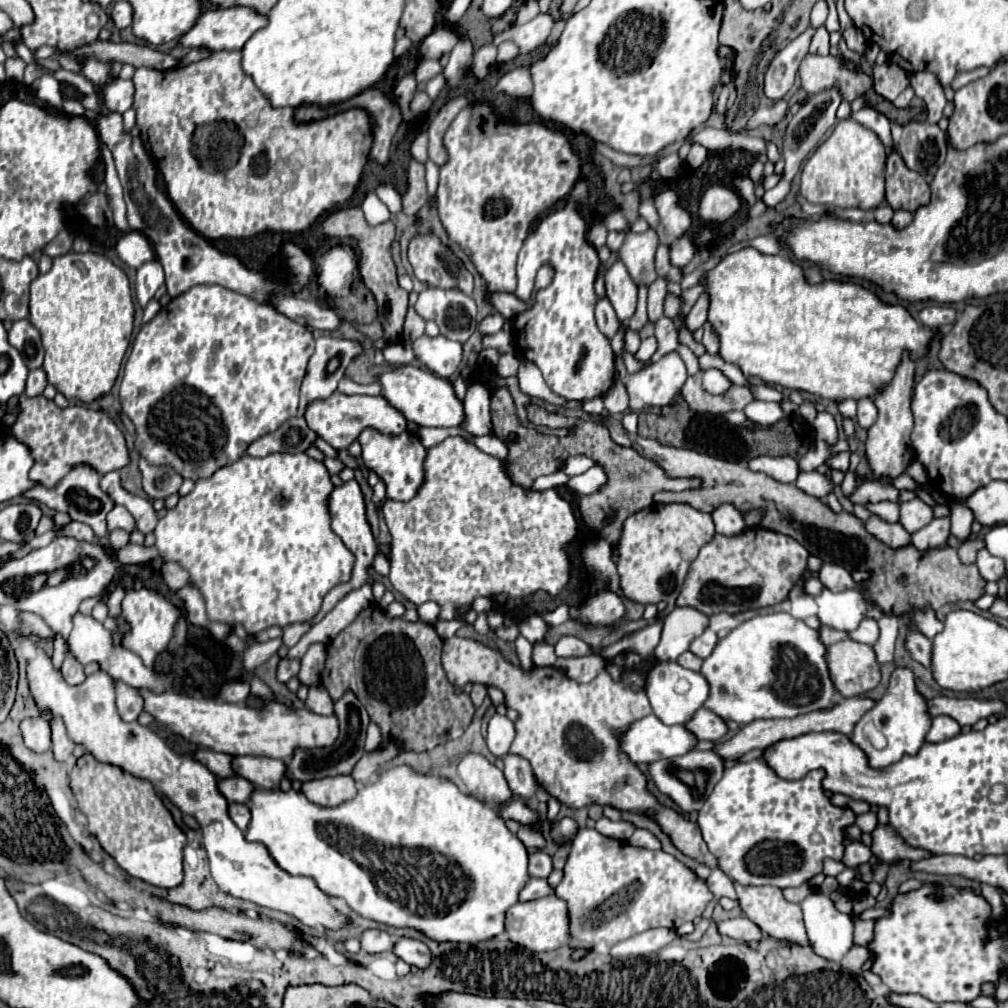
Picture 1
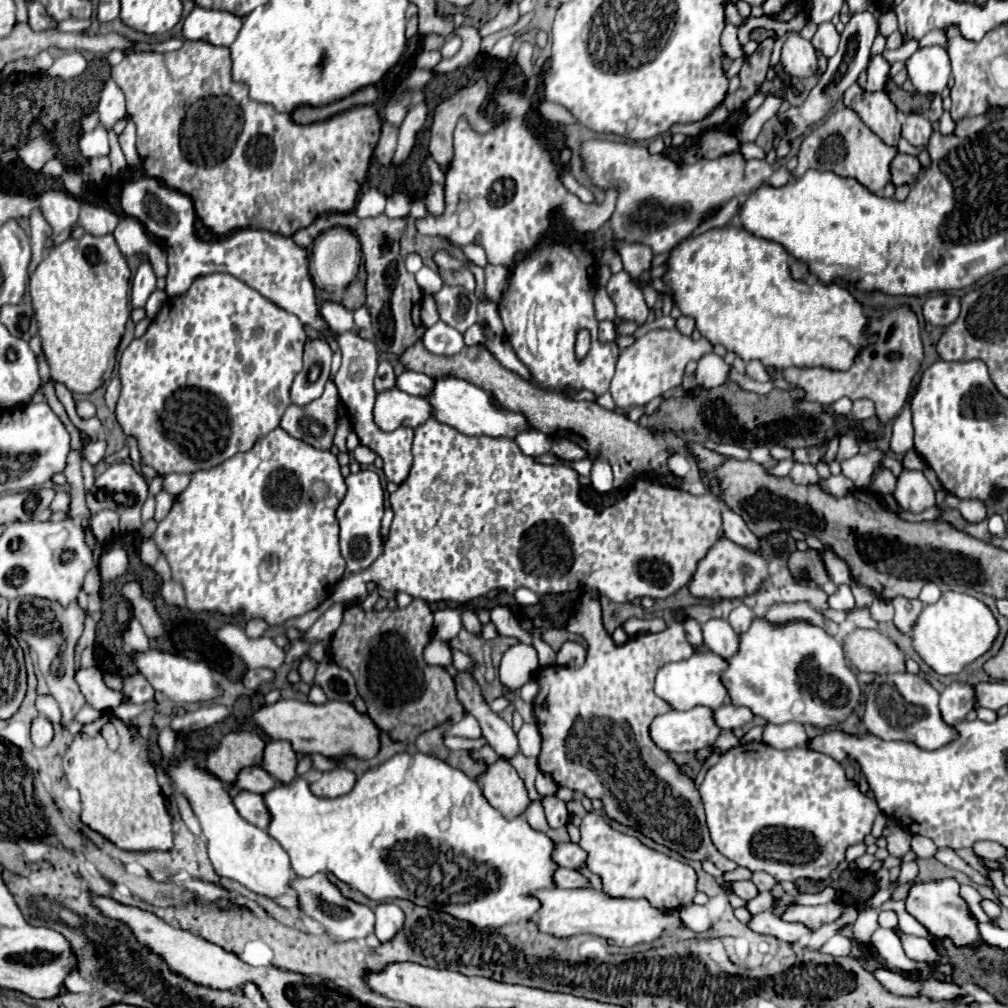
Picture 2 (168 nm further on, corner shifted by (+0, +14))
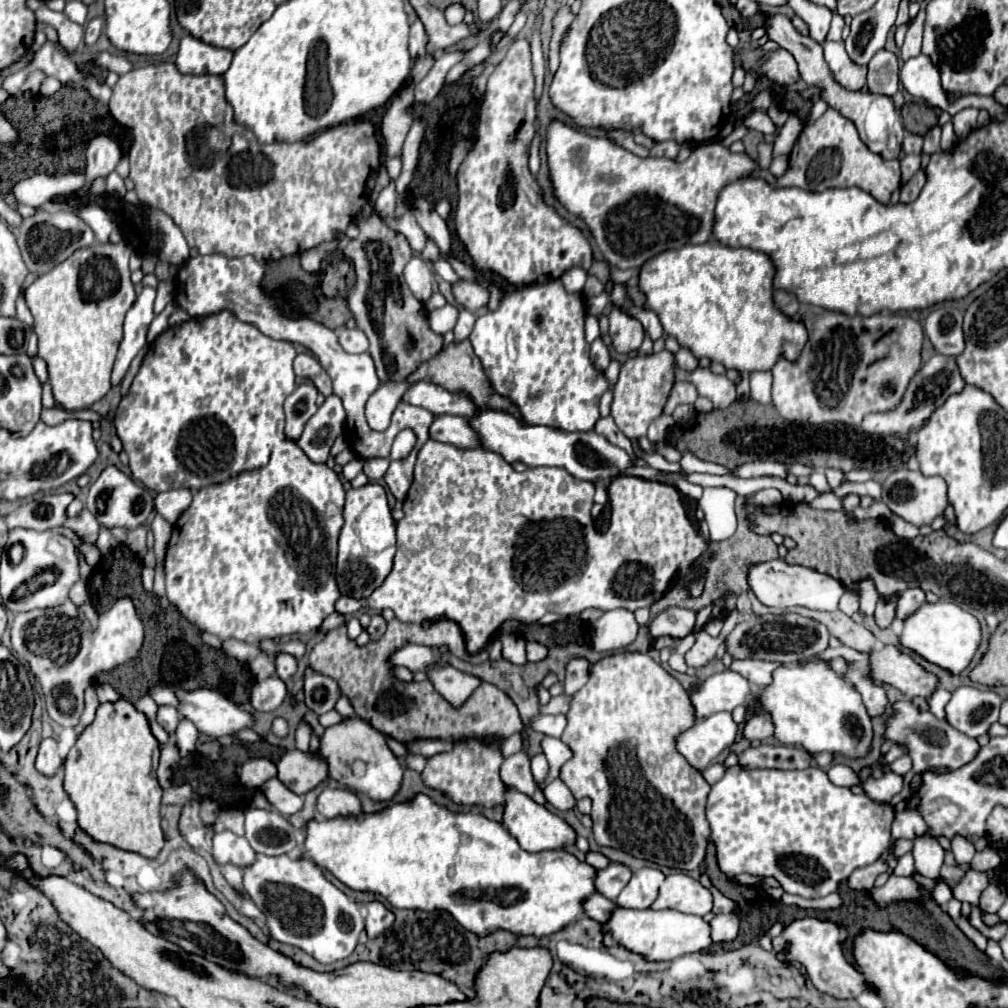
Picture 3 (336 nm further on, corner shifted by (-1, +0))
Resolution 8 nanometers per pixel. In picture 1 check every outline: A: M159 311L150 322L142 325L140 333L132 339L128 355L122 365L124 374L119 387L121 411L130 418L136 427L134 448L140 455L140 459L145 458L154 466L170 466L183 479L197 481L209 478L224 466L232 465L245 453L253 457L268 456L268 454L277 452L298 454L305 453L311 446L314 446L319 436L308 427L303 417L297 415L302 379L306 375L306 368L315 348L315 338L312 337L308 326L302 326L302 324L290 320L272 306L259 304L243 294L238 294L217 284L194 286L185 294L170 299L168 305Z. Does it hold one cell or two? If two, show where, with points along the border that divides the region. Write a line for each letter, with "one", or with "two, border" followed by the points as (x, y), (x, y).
A: two, border (296, 415), (284, 421), (273, 431), (258, 437), (245, 450), (246, 452)

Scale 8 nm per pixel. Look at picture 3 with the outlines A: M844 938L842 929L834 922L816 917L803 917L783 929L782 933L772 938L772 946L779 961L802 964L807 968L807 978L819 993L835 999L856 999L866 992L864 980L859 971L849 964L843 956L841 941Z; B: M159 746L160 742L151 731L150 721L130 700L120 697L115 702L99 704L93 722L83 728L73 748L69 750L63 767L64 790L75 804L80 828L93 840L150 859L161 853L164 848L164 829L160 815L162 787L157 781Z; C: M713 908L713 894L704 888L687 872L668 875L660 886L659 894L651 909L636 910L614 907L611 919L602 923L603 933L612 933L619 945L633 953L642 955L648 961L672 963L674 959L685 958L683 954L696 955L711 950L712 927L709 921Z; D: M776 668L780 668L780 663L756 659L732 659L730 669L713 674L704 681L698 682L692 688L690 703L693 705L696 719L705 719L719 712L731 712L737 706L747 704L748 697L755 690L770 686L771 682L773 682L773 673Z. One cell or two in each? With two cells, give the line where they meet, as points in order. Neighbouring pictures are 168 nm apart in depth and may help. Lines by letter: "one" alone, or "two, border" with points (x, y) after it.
A: one
B: one
C: two, border (651, 909), (677, 909), (685, 913), (703, 915), (706, 918)
D: two, border (729, 669), (740, 673), (755, 689)

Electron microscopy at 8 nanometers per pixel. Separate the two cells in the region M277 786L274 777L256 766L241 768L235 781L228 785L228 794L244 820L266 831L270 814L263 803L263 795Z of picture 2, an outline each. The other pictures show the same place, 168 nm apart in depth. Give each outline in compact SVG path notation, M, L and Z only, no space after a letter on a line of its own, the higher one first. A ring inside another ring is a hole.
M260 765L247 766L241 768L235 777L235 781L228 785L228 794L232 800L240 791L264 795L276 786L276 779L267 774Z
M240 791L233 799L233 804L244 820L266 831L267 825L270 823L270 814L263 803L263 795Z

